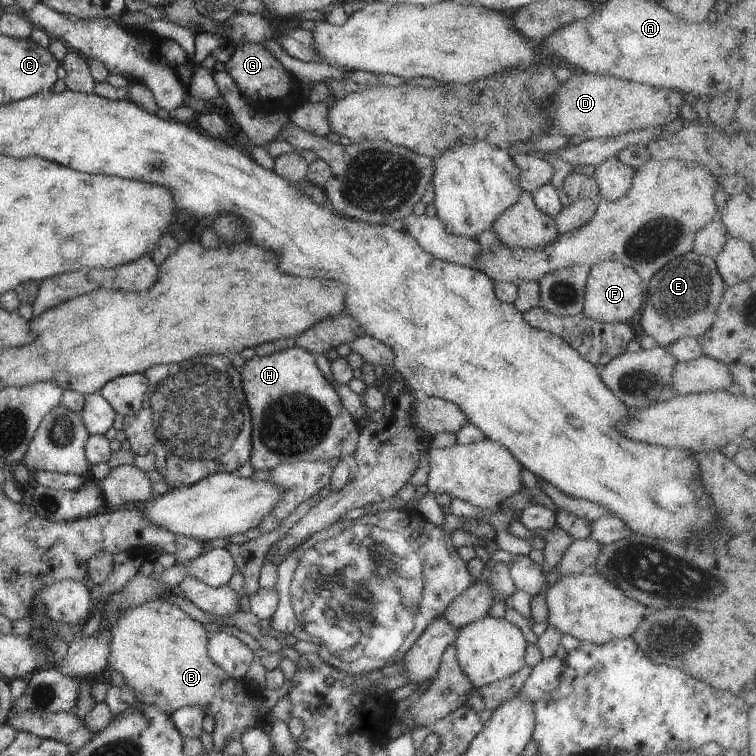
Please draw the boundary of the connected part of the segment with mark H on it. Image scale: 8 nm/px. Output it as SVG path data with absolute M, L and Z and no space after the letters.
M295 345L270 355L254 356L240 370L242 388L252 416L252 452L250 463L255 470L270 471L281 464L298 461L329 461L334 463L357 449L360 424L344 408L335 386L318 369L315 354Z

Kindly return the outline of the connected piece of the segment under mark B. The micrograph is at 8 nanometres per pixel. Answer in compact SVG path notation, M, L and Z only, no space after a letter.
M162 598L150 600L142 606L128 608L118 614L114 622L110 622L110 654L108 654L107 668L111 671L116 670L122 674L125 684L128 684L137 702L141 704L156 704L164 712L171 715L183 706L197 706L204 712L215 717L215 729L213 731L212 751L219 752L224 750L231 740L240 740L244 732L256 727L254 716L258 710L258 700L248 696L245 680L232 680L222 668L216 666L216 662L208 654L208 634L202 623L193 619L188 613L180 609L178 605L173 605Z

